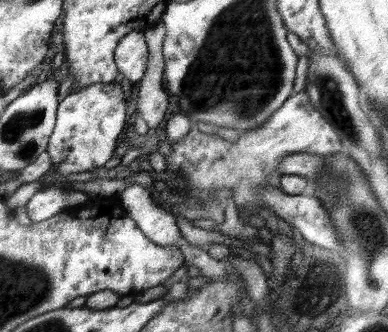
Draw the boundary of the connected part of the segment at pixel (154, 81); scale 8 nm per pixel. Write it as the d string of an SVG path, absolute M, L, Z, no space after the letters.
M162 18L154 27L144 31L148 44L148 63L142 79L138 81L138 103L135 113L146 121L149 129L158 127L164 119L168 107L170 93L164 89L164 55L162 40L166 37L166 29Z

